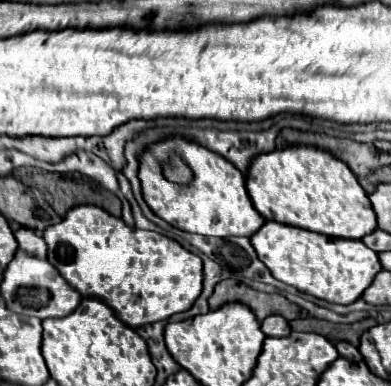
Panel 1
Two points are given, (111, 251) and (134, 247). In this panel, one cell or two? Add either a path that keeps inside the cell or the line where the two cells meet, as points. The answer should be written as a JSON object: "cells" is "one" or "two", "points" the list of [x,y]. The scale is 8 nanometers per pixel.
{"cells":"one","points":[[123,257]]}

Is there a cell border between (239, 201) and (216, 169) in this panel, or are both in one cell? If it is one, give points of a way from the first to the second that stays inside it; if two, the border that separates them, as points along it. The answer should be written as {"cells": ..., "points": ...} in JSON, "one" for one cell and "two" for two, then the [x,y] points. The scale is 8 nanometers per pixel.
{"cells":"one","points":[[224,187]]}

